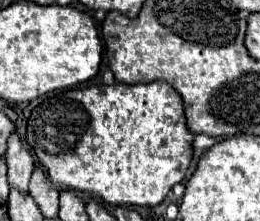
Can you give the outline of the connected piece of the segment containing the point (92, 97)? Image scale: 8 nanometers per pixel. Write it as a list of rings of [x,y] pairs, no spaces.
[[[163,81],[55,91],[45,95],[45,101],[33,109],[27,125],[27,143],[35,151],[51,183],[89,193],[109,205],[159,205],[167,193],[185,179],[193,159],[193,137],[195,135],[185,125],[181,95]]]

